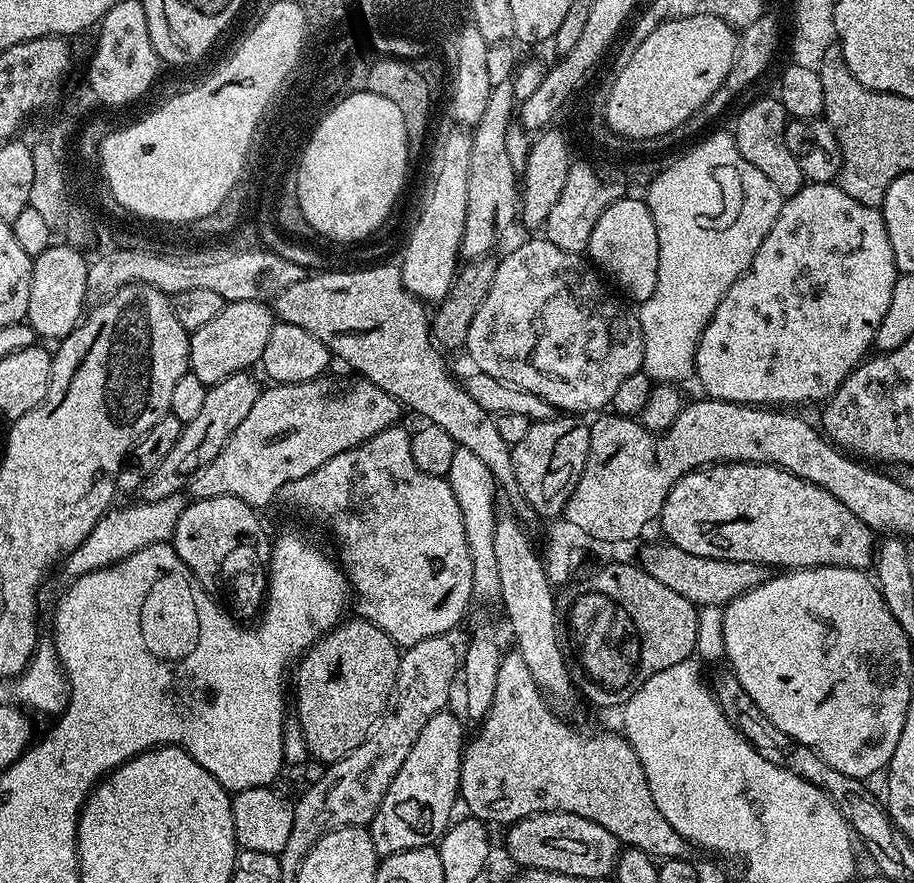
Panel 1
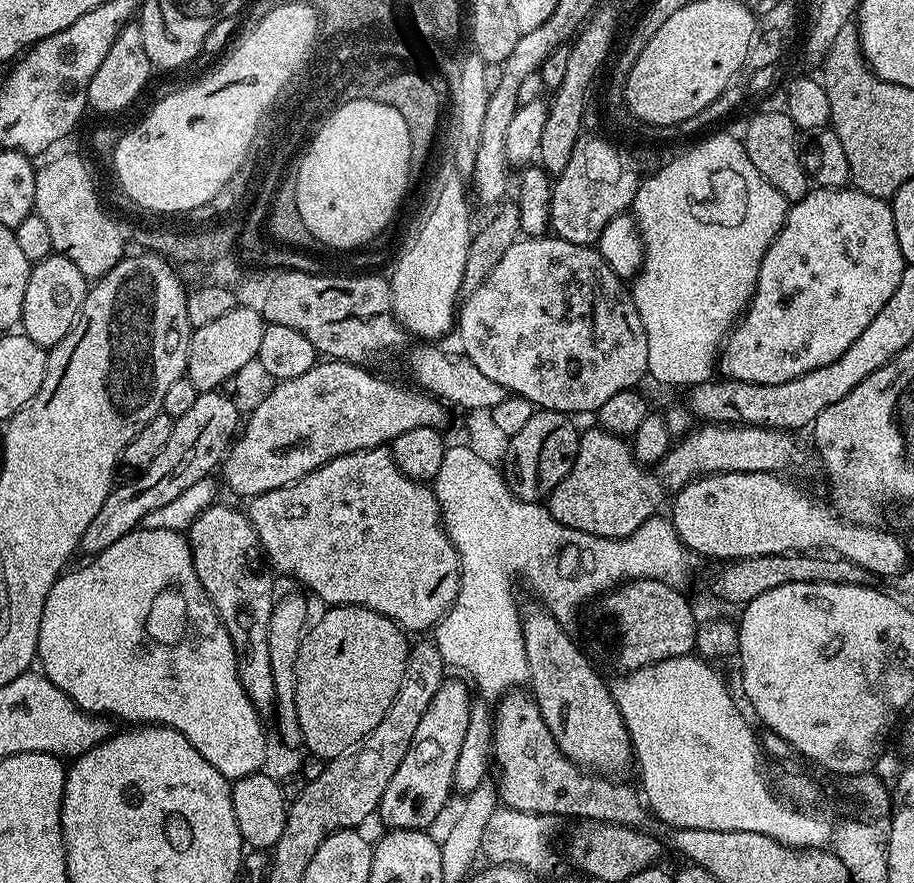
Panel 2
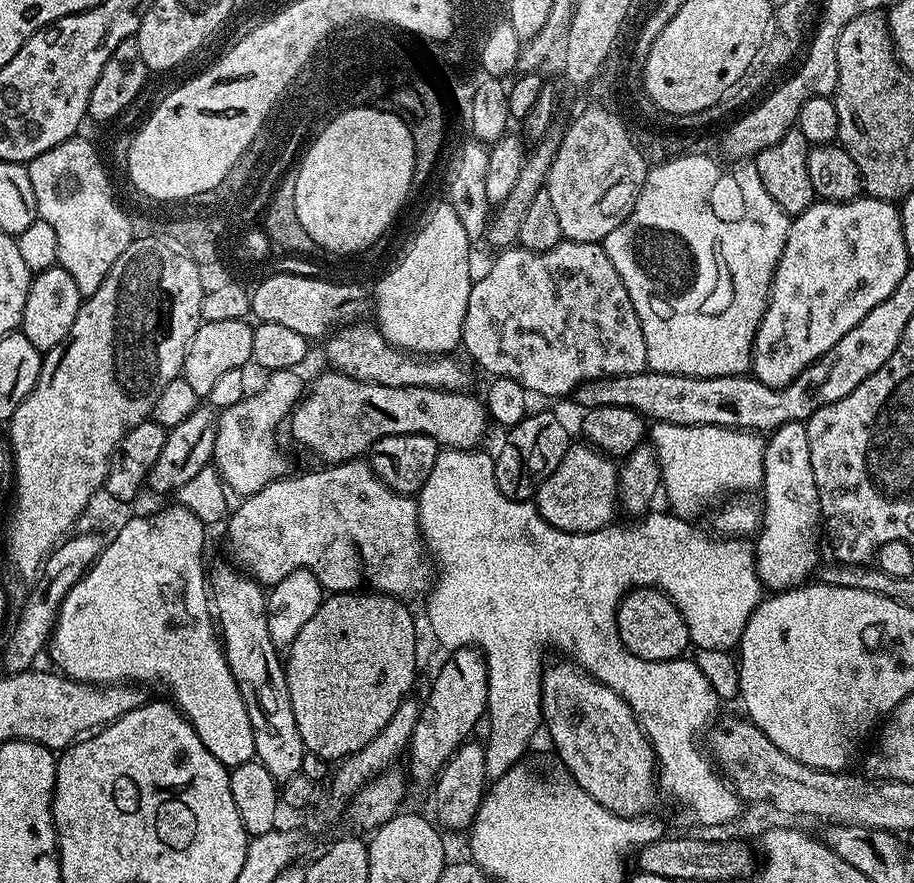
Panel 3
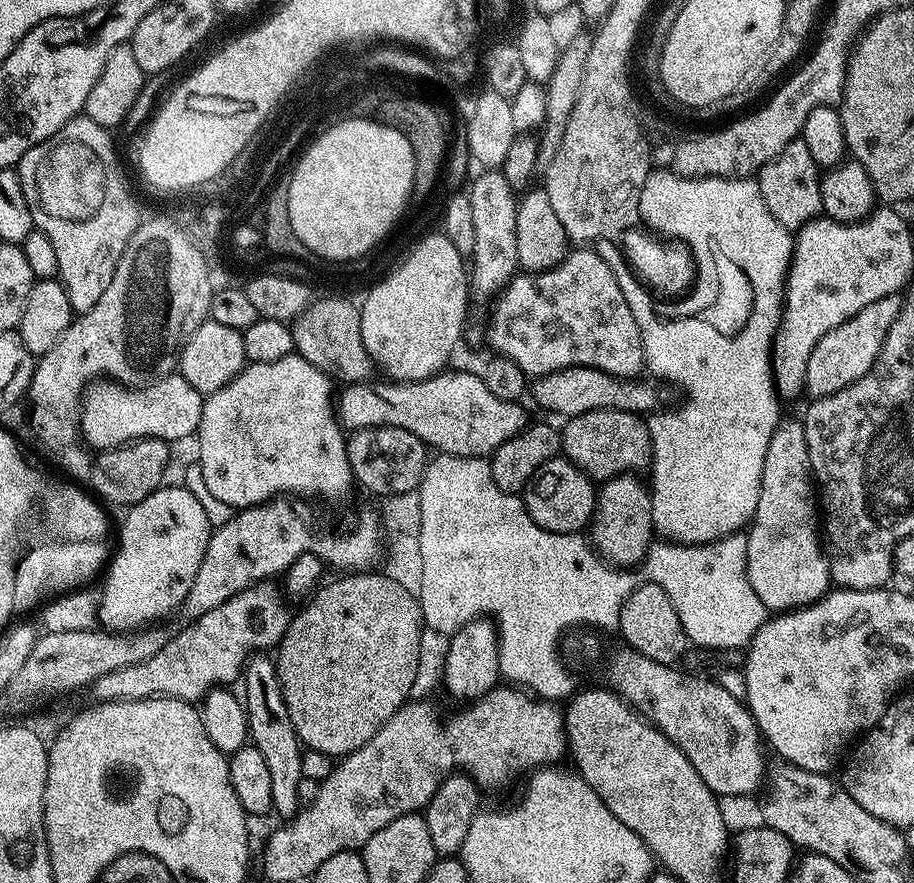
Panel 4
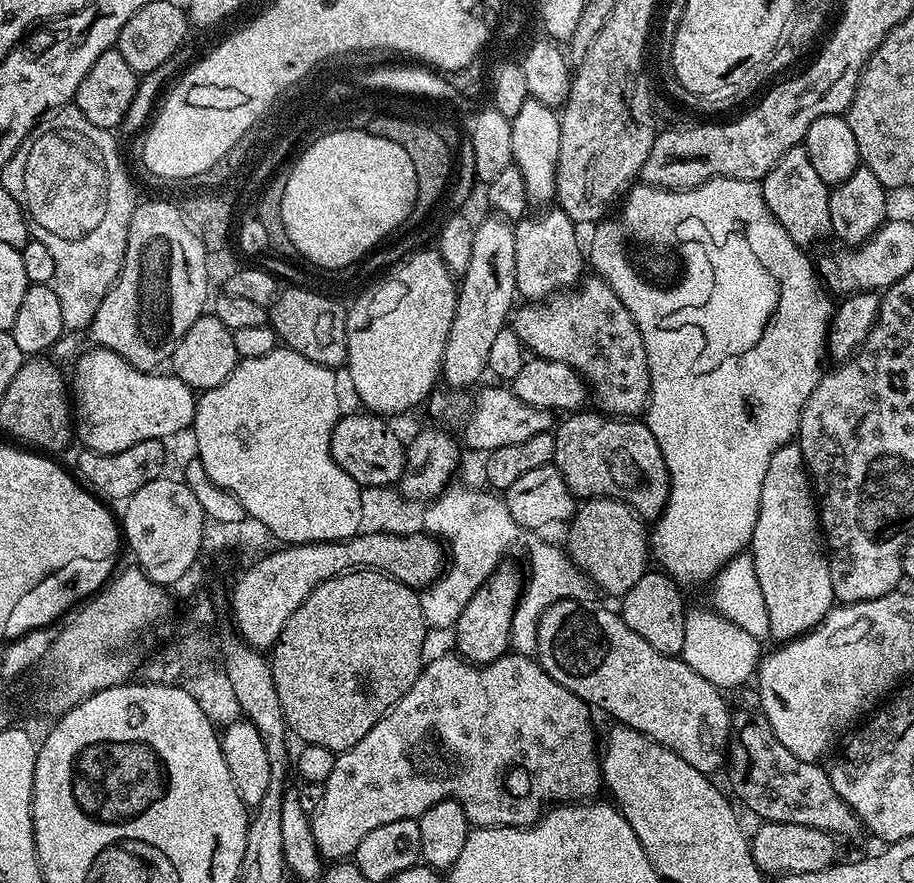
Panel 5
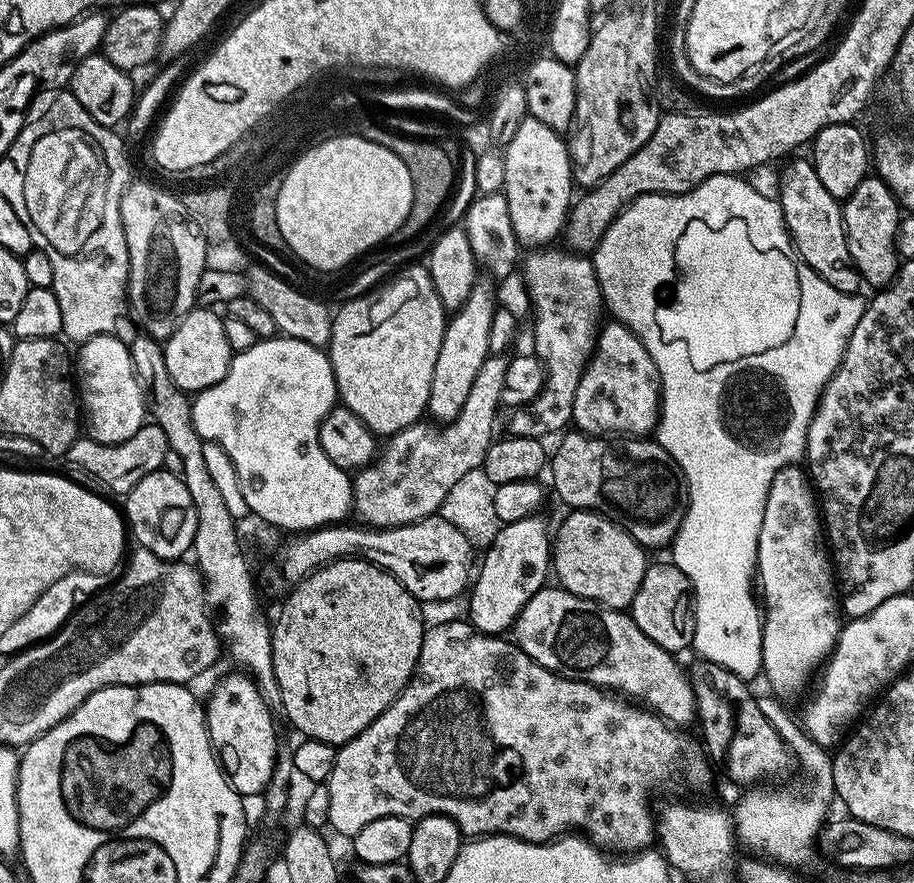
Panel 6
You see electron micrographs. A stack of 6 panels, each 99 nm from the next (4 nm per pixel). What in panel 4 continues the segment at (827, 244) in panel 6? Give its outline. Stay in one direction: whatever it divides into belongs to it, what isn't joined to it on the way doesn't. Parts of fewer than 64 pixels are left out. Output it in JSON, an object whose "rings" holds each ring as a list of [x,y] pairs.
{"rings":[[[797,138],[778,154],[766,166],[762,166],[755,182],[760,187],[762,202],[766,202],[766,210],[778,218],[778,222],[783,228],[798,230],[803,224],[809,224],[811,220],[817,219],[823,213],[822,190],[820,189],[820,177],[822,170],[814,162],[810,155],[810,149],[806,147],[803,138]]]}

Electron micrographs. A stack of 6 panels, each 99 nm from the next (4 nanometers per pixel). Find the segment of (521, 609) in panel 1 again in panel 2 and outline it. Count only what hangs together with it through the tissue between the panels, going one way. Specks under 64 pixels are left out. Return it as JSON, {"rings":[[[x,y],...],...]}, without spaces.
{"rings":[[[536,606],[533,612],[525,611],[522,616],[522,623],[524,626],[524,645],[526,646],[526,662],[528,663],[528,678],[530,681],[530,691],[536,698],[536,705],[538,710],[542,714],[542,718],[546,722],[546,726],[550,730],[550,734],[554,734],[554,742],[558,746],[558,750],[562,750],[562,754],[566,754],[566,758],[570,758],[572,764],[578,765],[583,768],[585,772],[590,772],[598,776],[603,776],[605,778],[616,778],[619,777],[619,772],[624,772],[628,768],[628,763],[631,765],[634,760],[634,753],[632,751],[632,739],[630,734],[626,730],[624,725],[624,719],[622,714],[618,710],[616,705],[616,699],[612,696],[611,687],[595,672],[594,669],[588,665],[588,660],[584,657],[584,652],[571,640],[570,637],[564,633],[565,625],[554,619],[547,610],[543,607]]]}

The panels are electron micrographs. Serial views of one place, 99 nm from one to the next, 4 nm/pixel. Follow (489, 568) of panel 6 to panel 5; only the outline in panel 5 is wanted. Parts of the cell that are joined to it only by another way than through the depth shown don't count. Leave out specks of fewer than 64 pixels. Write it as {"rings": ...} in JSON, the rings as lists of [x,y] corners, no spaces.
{"rings":[[[501,566],[490,574],[484,584],[474,590],[472,597],[466,602],[460,617],[456,619],[455,651],[463,656],[469,664],[489,664],[509,651],[512,642],[512,623],[516,607],[522,595],[522,576],[509,566]]]}

